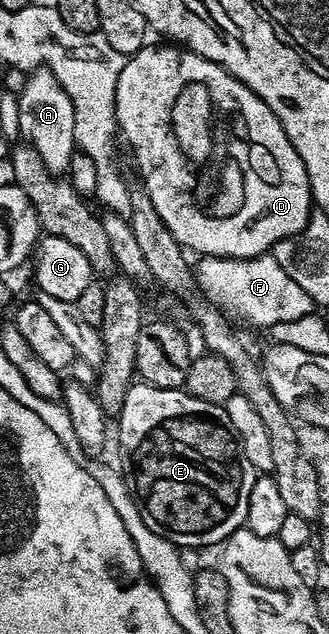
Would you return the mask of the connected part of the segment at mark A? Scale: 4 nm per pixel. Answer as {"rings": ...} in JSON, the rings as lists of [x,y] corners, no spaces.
{"rings":[[[45,65],[36,67],[26,78],[29,79],[26,80],[25,87],[17,94],[21,138],[33,146],[35,152],[39,152],[39,160],[43,160],[43,164],[54,176],[64,175],[77,150],[74,135],[75,108],[72,107],[67,92],[56,82],[52,71]]]}

